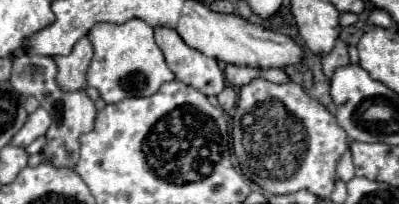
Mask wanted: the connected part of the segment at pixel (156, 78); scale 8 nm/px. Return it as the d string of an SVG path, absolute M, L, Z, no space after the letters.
M131 19L123 25L93 25L87 33L93 45L93 59L87 69L87 85L95 87L107 103L119 103L127 97L153 95L163 83L173 81L175 75L165 65L163 53L157 47L153 35L153 27L141 19Z

